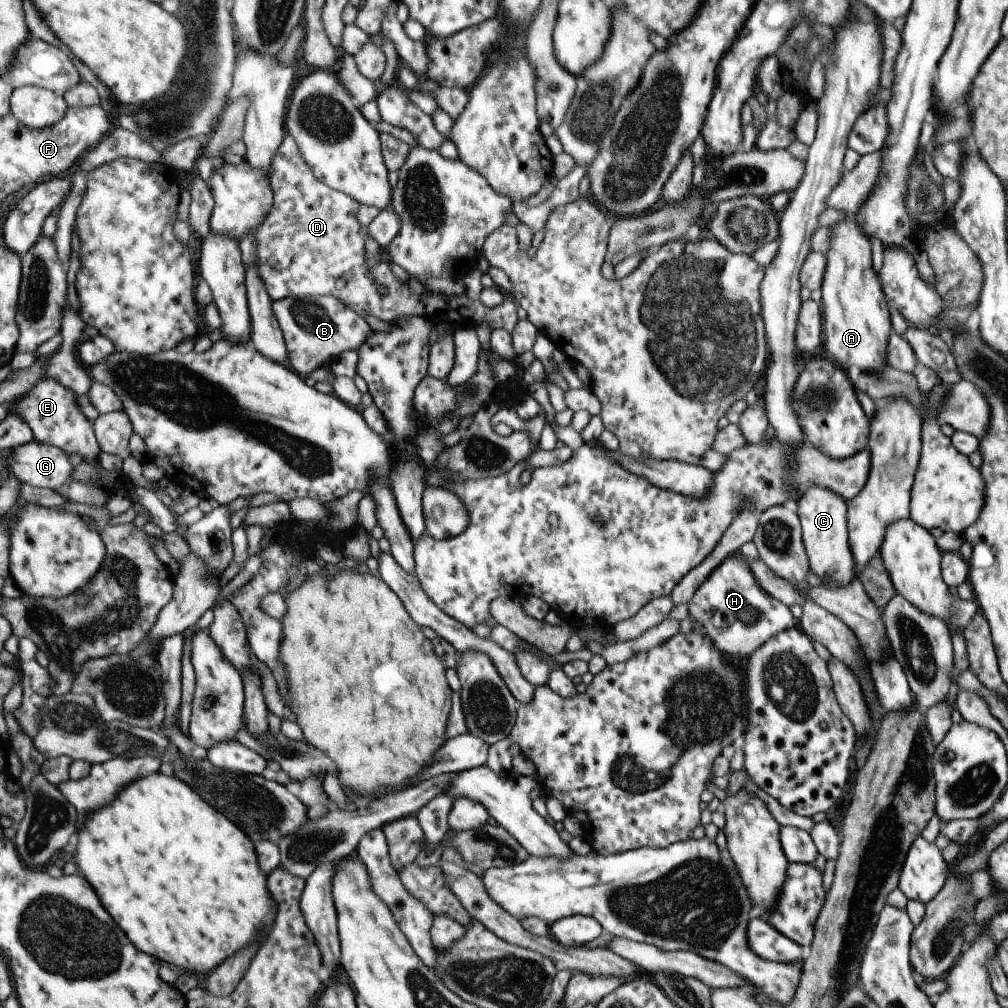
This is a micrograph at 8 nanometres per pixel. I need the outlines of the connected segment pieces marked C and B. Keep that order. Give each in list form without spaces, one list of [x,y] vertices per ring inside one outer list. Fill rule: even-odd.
[[[811,487],[796,500],[794,510],[800,520],[801,540],[808,570],[821,579],[823,587],[847,587],[856,578],[857,572],[847,538],[845,501],[830,490]]]
[[[313,295],[308,297],[287,297],[276,300],[273,303],[275,314],[277,315],[280,327],[284,332],[286,345],[288,346],[289,364],[293,370],[308,378],[310,374],[321,368],[328,367],[331,362],[339,358],[345,350],[360,351],[362,344],[372,335],[373,330],[365,322],[355,309],[349,308],[339,297],[335,295]]]

